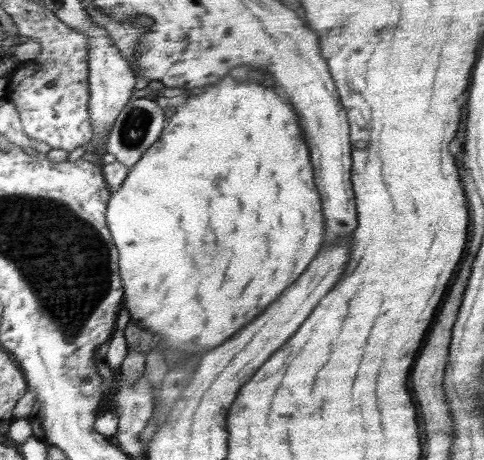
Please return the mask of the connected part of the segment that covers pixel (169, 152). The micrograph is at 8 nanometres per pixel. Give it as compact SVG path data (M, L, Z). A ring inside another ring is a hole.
M238 82L230 86L212 85L206 88L206 92L190 98L179 96L176 114L164 120L160 138L144 152L134 166L129 167L124 183L118 191L111 193L106 205L106 223L119 252L119 274L124 289L123 303L132 321L148 329L153 336L160 334L162 336L160 344L166 344L168 352L184 350L192 353L198 350L212 350L214 346L218 346L214 342L222 344L232 334L236 334L240 326L254 320L254 316L258 316L268 304L272 304L276 296L306 270L306 266L321 250L324 242L324 216L322 216L320 193L316 188L315 177L314 168L310 164L310 150L304 140L299 116L290 103L284 102L272 88L254 82Z

